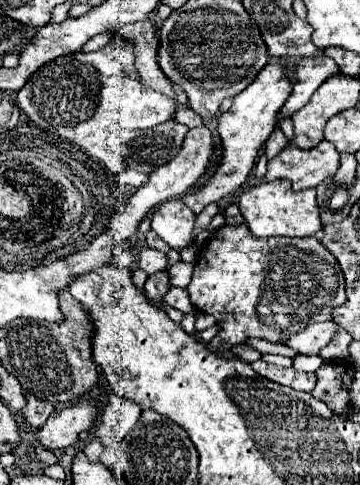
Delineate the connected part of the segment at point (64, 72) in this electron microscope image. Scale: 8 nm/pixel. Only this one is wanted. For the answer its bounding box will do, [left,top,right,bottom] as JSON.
[17,38,177,160]

